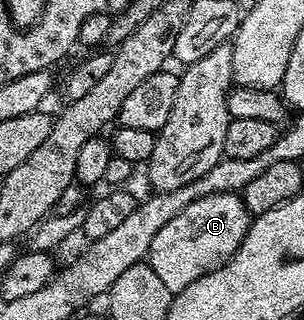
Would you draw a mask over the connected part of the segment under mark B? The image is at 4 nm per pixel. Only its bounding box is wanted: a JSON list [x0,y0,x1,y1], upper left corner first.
[148,193,252,293]

